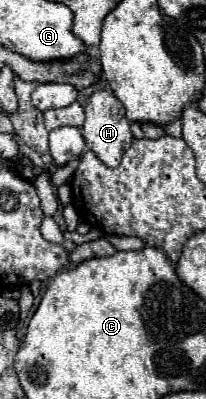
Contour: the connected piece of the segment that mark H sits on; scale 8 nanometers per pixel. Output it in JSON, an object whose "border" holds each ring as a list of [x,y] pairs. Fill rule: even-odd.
{"border":[[[98,90],[90,96],[86,104],[86,122],[82,126],[82,134],[88,148],[100,158],[102,164],[110,168],[116,168],[120,164],[122,154],[126,152],[128,144],[132,144],[132,132],[130,132],[130,122],[124,116],[124,106],[112,92]]]}

